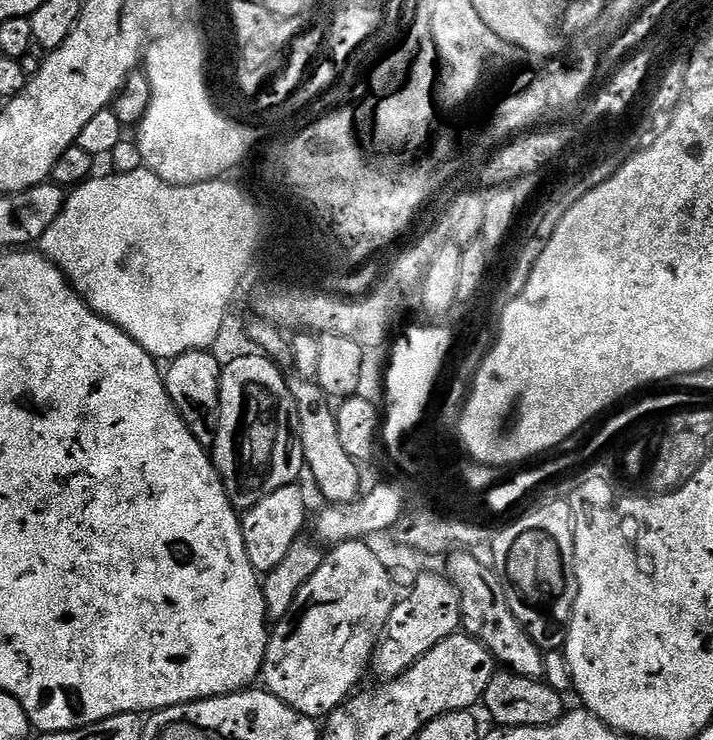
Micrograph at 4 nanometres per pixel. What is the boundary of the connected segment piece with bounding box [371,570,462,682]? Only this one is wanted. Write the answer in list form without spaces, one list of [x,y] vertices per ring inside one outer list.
[[[425,570],[421,573],[412,588],[407,589],[406,594],[397,599],[380,638],[380,645],[372,655],[371,671],[377,672],[381,681],[398,678],[443,639],[461,631],[460,592],[447,575],[440,573],[439,576],[434,571]]]

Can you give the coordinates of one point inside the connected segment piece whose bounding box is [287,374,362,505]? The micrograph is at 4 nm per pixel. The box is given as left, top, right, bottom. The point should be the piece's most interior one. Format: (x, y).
(338, 476)

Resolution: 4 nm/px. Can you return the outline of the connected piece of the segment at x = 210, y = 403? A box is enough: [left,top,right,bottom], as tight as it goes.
[163,351,222,449]

